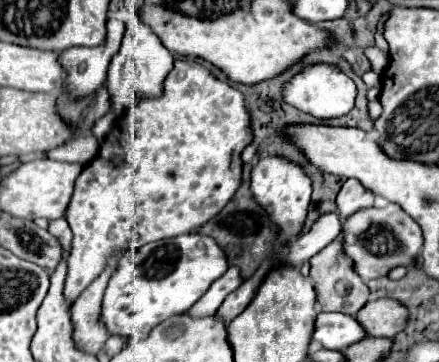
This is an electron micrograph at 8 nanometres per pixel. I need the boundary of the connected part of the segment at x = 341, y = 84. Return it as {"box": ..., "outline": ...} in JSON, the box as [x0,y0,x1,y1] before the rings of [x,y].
{"box":[282,64,356,118],"outline":[[[308,64],[282,86],[282,100],[316,118],[344,116],[354,108],[356,84],[334,64]]]}

